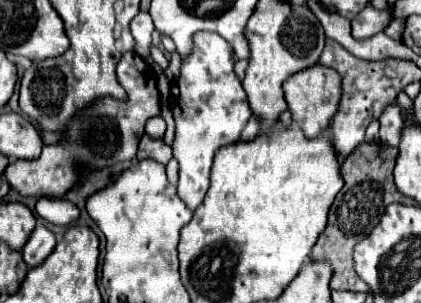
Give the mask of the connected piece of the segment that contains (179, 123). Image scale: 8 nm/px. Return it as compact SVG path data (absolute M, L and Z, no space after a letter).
M198 32L194 36L194 52L182 60L182 70L178 80L172 84L170 88L170 108L176 120L176 136L172 142L172 150L174 150L174 158L180 164L180 182L178 182L178 196L180 200L190 208L196 210L202 200L204 194L210 186L210 166L212 166L212 158L214 152L220 146L228 146L240 140L240 132L244 130L248 118L250 118L250 106L246 104L246 92L240 84L240 80L234 74L234 62L232 62L232 50L230 44L226 44L226 40L222 40L218 34L214 32Z

